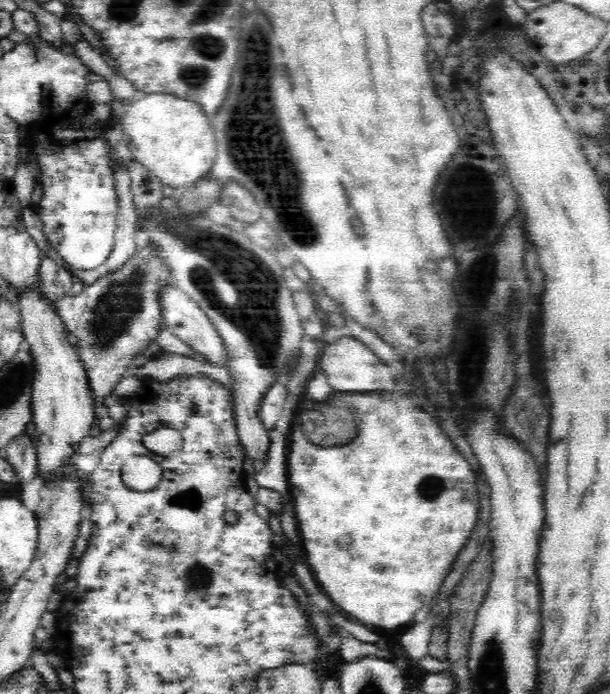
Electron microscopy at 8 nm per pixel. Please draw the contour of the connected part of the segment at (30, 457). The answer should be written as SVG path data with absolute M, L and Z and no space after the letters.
M28 434L16 436L8 446L6 446L6 460L14 468L20 484L22 482L34 482L38 480L38 450L34 440Z

